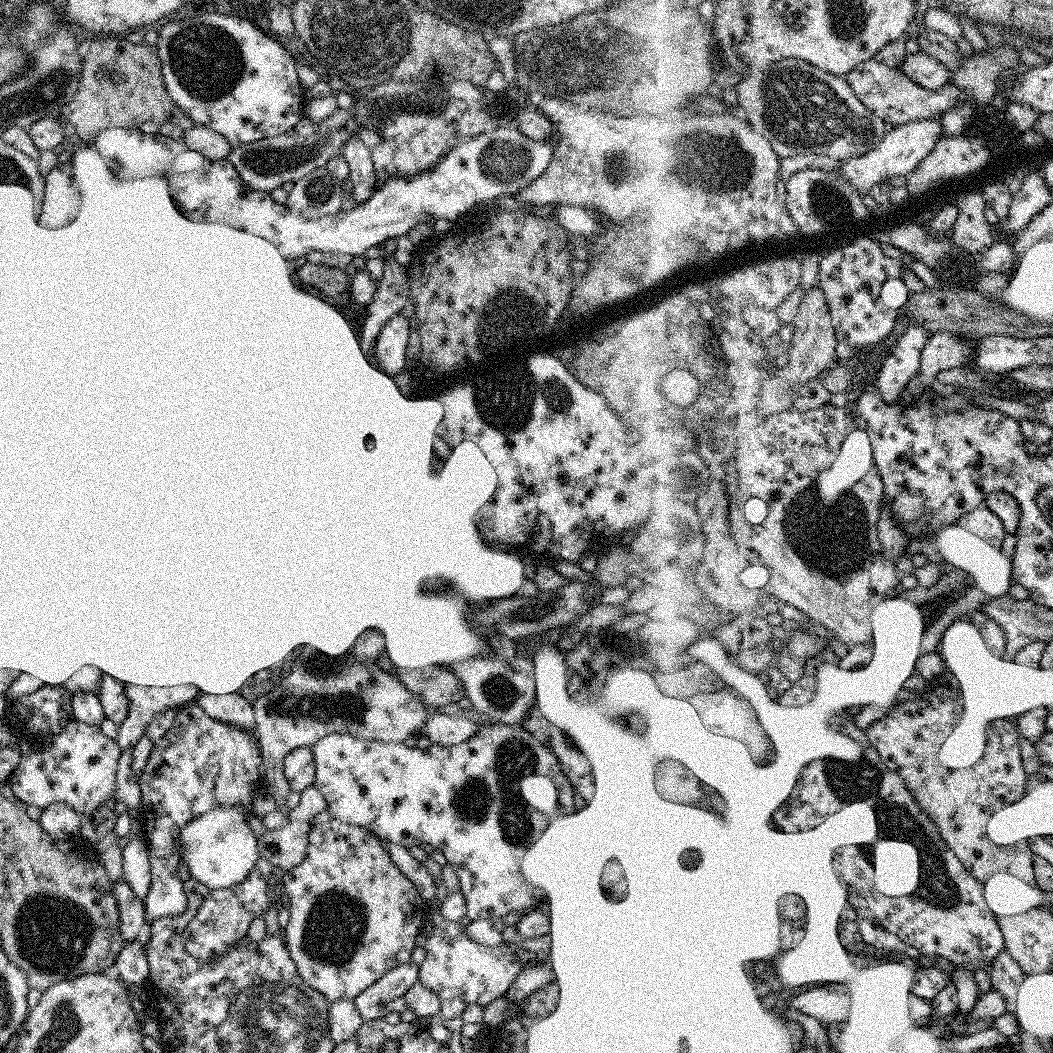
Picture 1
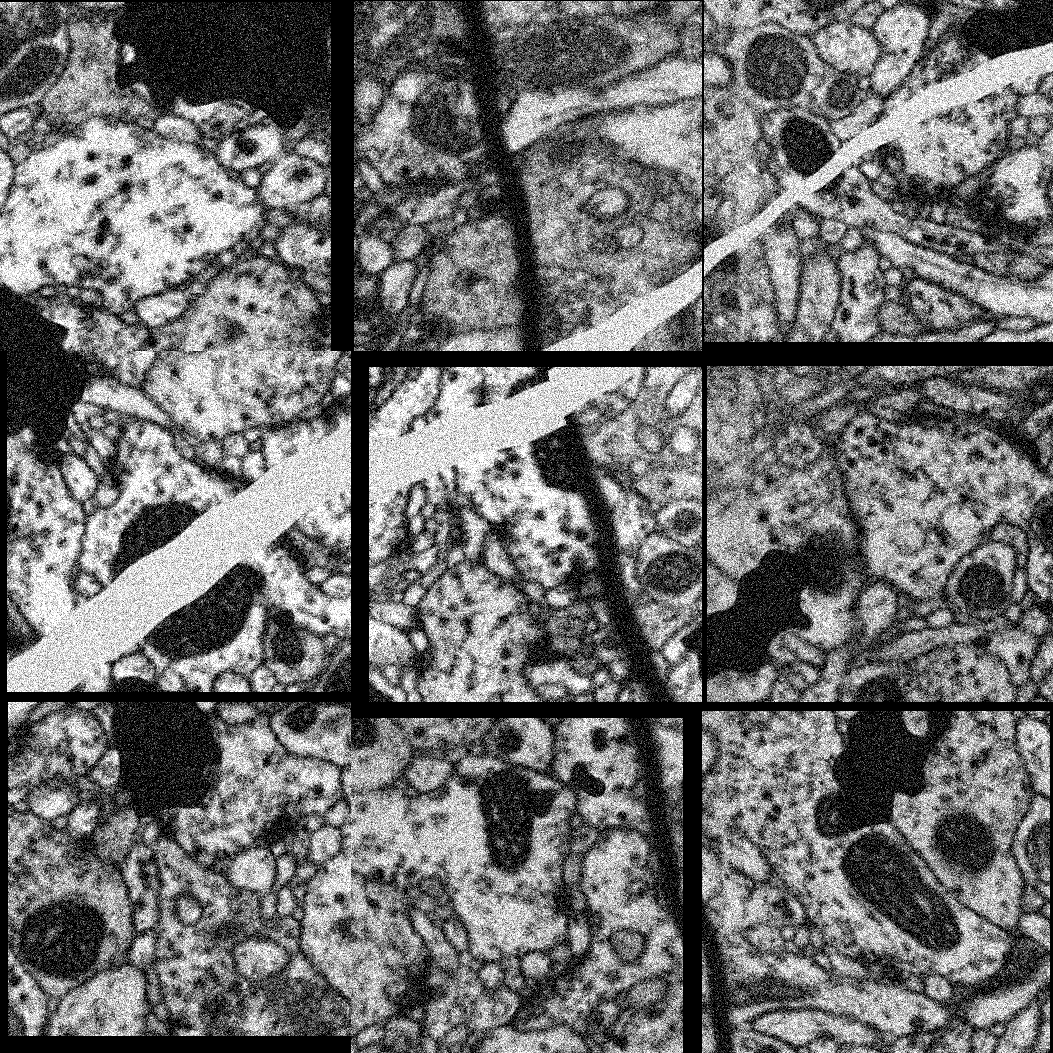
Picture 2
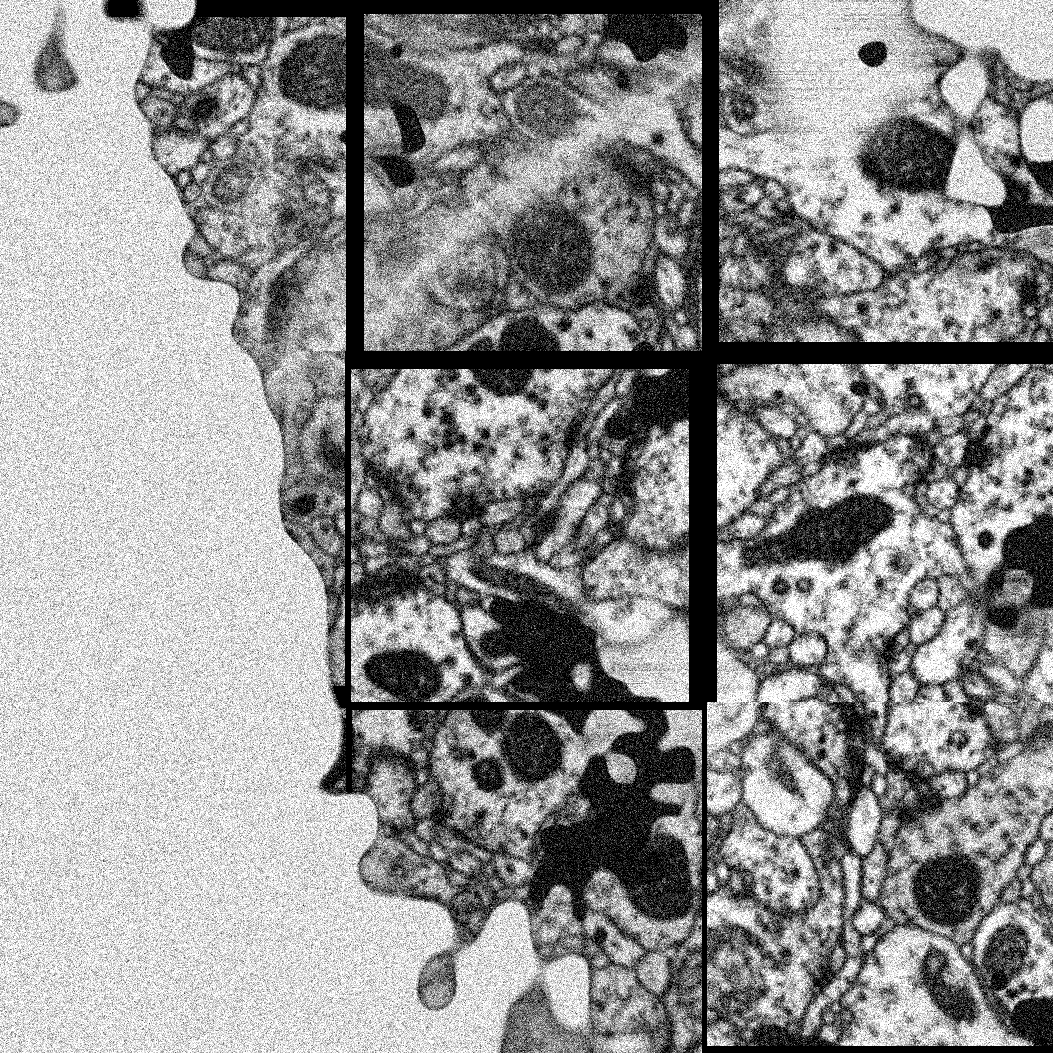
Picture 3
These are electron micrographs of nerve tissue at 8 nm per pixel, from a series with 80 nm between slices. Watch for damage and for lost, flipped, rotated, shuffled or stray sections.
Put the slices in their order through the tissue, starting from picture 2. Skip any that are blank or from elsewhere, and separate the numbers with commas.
2, 1, 3

